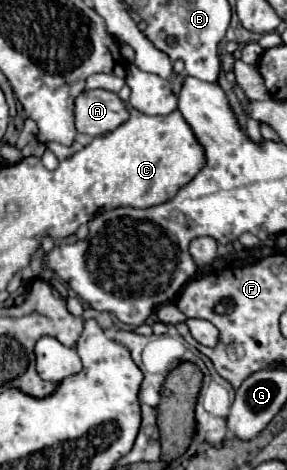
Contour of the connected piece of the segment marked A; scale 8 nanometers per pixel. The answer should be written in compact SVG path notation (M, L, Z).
M84 91L76 99L76 129L92 137L114 131L128 119L128 105L112 91Z

